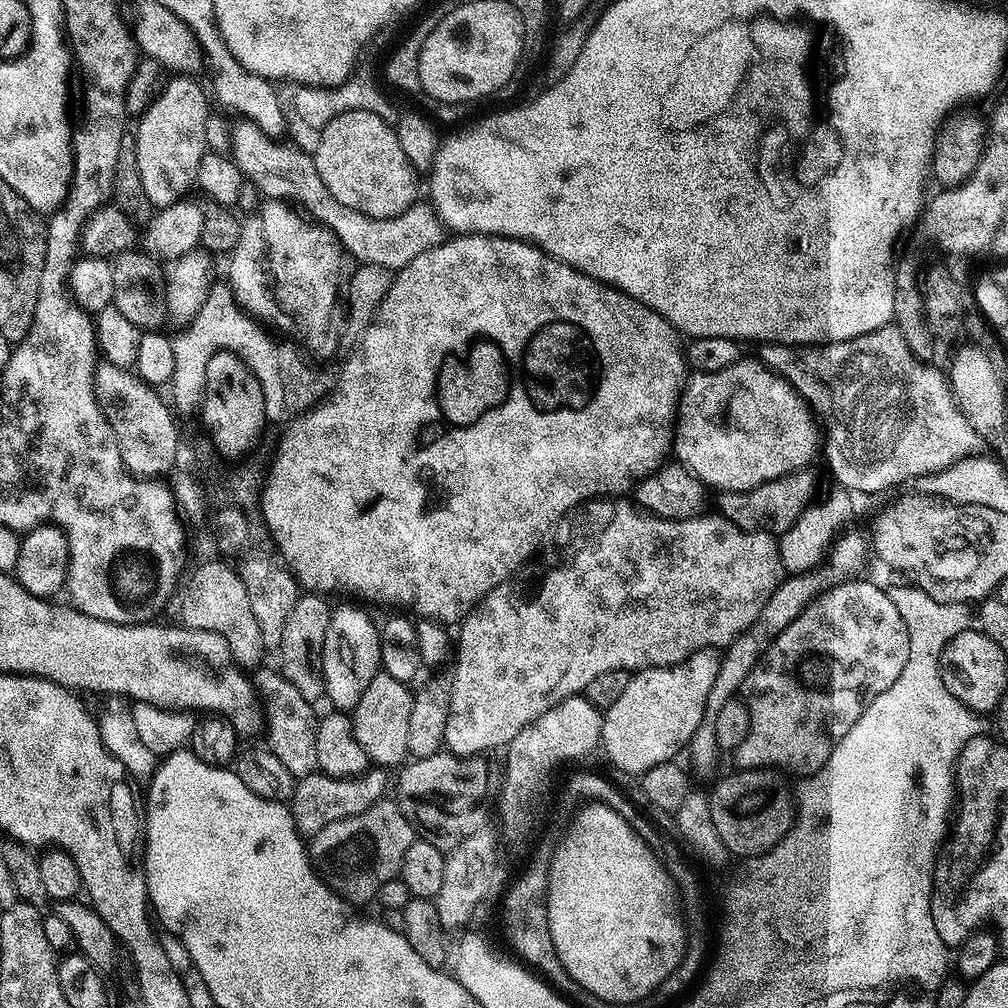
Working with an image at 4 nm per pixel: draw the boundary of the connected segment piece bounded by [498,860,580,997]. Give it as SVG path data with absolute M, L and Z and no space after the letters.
M540 860L530 861L517 874L516 881L509 886L504 900L502 896L502 903L498 908L498 920L504 923L504 936L508 939L509 946L517 952L515 955L529 969L539 973L545 981L551 982L553 985L556 983L557 986L555 985L555 987L567 997L580 987L574 982L574 978L570 978L570 974L566 974L566 966L562 966L558 954L554 950L554 938L550 938L550 926L548 925L548 870L549 865L545 861L544 864Z

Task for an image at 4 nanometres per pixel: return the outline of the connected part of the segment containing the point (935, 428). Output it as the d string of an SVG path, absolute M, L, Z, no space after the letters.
M895 326L833 344L765 344L759 350L760 363L784 379L822 421L822 432L826 437L822 456L828 459L828 468L840 483L837 485L849 493L884 492L903 480L916 482L981 451L982 437L956 403L947 375L941 369L939 372L923 364L920 361L923 359L906 346L906 340Z

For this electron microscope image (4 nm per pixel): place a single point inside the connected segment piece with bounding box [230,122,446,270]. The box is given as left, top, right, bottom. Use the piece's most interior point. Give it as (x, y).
(288, 174)

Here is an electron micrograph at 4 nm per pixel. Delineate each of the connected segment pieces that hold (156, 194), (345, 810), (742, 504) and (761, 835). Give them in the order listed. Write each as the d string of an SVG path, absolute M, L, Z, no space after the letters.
M176 74L165 83L160 97L139 117L136 133L136 157L138 158L138 174L142 178L142 190L146 190L146 198L157 209L170 206L174 202L185 199L189 195L188 187L196 184L198 166L206 151L206 122L210 115L209 97L200 89L200 84L188 74Z
M379 766L369 767L367 772L360 776L351 776L350 778L334 778L326 776L323 772L317 770L311 776L301 776L295 781L296 789L292 792L292 804L290 803L290 811L296 828L305 837L311 838L316 835L318 830L322 830L330 822L341 820L342 818L350 818L354 814L362 814L366 810L370 810L370 806L374 806L380 800L385 799L387 790L390 788L390 780L388 784L389 773Z
M812 470L791 472L764 484L754 486L745 492L721 491L719 515L727 517L734 527L742 528L745 532L770 532L782 534L817 499L816 476Z
M732 770L729 776L724 776L708 796L710 802L710 818L714 818L714 830L718 830L718 838L726 846L726 850L733 857L755 858L762 854L771 853L774 846L790 830L790 808L784 804L768 804L749 816L735 816L732 813L732 804L740 804L747 796L755 794L759 788L764 788L772 780L773 773L768 770Z

